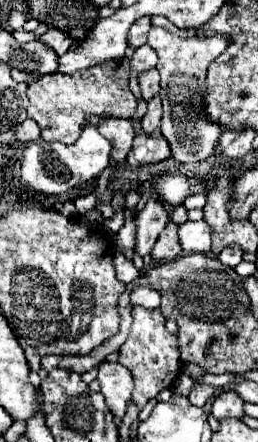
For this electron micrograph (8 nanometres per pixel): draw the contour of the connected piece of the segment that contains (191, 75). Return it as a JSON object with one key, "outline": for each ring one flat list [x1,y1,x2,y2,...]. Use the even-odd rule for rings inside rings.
{"outline":[[152,27,150,33,148,33,148,45,158,53,158,73,162,77,160,81,160,99,162,99,162,105,164,105,164,115,162,115,162,135,166,137,168,145,170,145,170,151,172,151,172,159,176,159,178,163,198,163,198,161,204,161,208,157,214,155,216,147,218,147,218,137,222,135,222,127,220,125,214,125,210,123,210,119,206,117,206,111,204,111,204,93,206,93,206,69,210,65,210,61,214,61,230,43,230,37,228,35,212,35,212,37,190,37,190,39,180,39,172,33,168,33,166,29,162,27]]}

